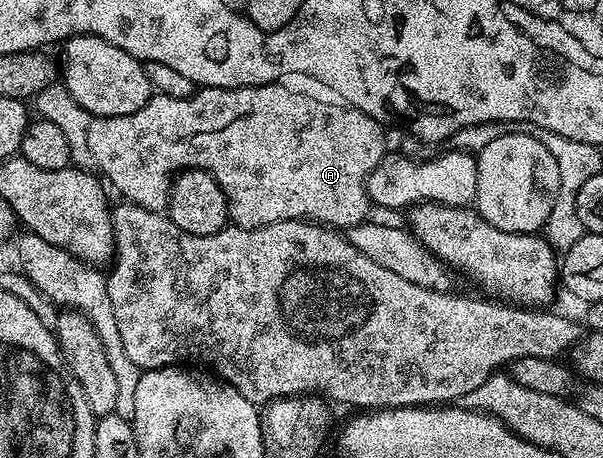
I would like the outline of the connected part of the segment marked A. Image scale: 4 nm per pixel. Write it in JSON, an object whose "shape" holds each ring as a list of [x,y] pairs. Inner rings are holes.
{"shape":[[[268,84],[266,86],[238,86],[232,90],[217,88],[216,86],[208,86],[206,88],[196,89],[195,94],[193,96],[189,96],[188,98],[174,98],[173,96],[165,96],[164,94],[155,94],[137,112],[129,112],[129,116],[105,116],[104,118],[92,117],[91,123],[89,124],[89,148],[91,151],[93,151],[93,160],[95,161],[95,166],[97,167],[98,173],[102,175],[102,177],[106,179],[108,183],[111,181],[112,184],[115,185],[121,193],[123,193],[122,197],[126,199],[126,201],[136,202],[136,204],[141,208],[149,208],[150,210],[163,212],[168,209],[169,203],[171,201],[171,183],[175,175],[185,170],[205,170],[207,173],[214,176],[214,178],[217,180],[217,184],[225,192],[225,196],[227,197],[227,213],[229,215],[230,221],[234,223],[234,225],[240,226],[240,228],[243,230],[261,228],[262,226],[268,226],[274,222],[284,222],[290,218],[310,220],[316,224],[322,224],[332,228],[350,228],[352,226],[356,226],[357,224],[361,224],[362,222],[368,221],[369,199],[367,196],[367,178],[376,168],[378,162],[383,158],[383,155],[386,154],[389,150],[389,145],[387,145],[387,134],[385,131],[383,131],[383,129],[385,129],[384,123],[379,122],[376,118],[369,116],[365,112],[361,112],[360,110],[355,109],[353,106],[346,104],[338,104],[339,106],[334,106],[334,104],[331,102],[322,102],[321,99],[314,98],[314,96],[311,94],[302,94],[302,92],[299,90],[290,90],[289,87],[283,85],[287,84]]]}

